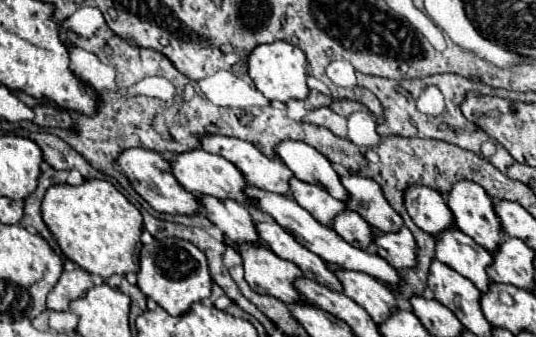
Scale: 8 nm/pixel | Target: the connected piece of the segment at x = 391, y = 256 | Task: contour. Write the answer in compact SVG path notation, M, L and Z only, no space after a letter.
M401 227L395 233L375 235L373 243L377 245L377 255L381 255L395 269L405 269L415 265L417 245L407 227Z

